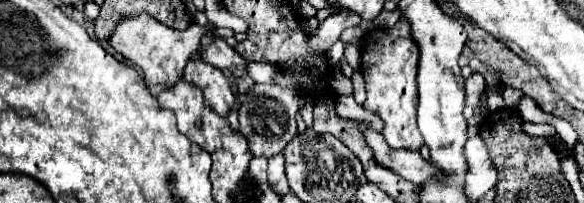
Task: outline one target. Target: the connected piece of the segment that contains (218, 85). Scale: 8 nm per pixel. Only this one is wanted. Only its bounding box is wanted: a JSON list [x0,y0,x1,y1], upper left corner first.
[183,59,235,117]

